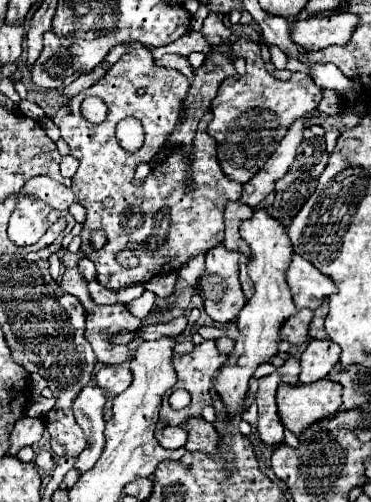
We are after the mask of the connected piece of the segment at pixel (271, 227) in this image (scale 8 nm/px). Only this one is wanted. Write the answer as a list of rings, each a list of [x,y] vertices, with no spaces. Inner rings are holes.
[[[257,209],[249,221],[241,223],[241,237],[253,251],[253,257],[247,265],[249,265],[249,277],[255,283],[255,295],[247,301],[247,305],[239,313],[237,319],[239,337],[235,339],[235,347],[229,353],[229,363],[225,363],[219,369],[215,381],[215,391],[223,399],[229,419],[245,411],[245,399],[249,393],[249,381],[253,379],[253,373],[257,371],[259,365],[271,363],[271,359],[279,353],[277,349],[277,343],[281,341],[279,329],[289,317],[297,313],[293,295],[285,279],[285,271],[293,257],[293,247],[287,237],[287,231],[281,229],[281,225],[277,225],[277,221],[273,221],[265,209]]]

